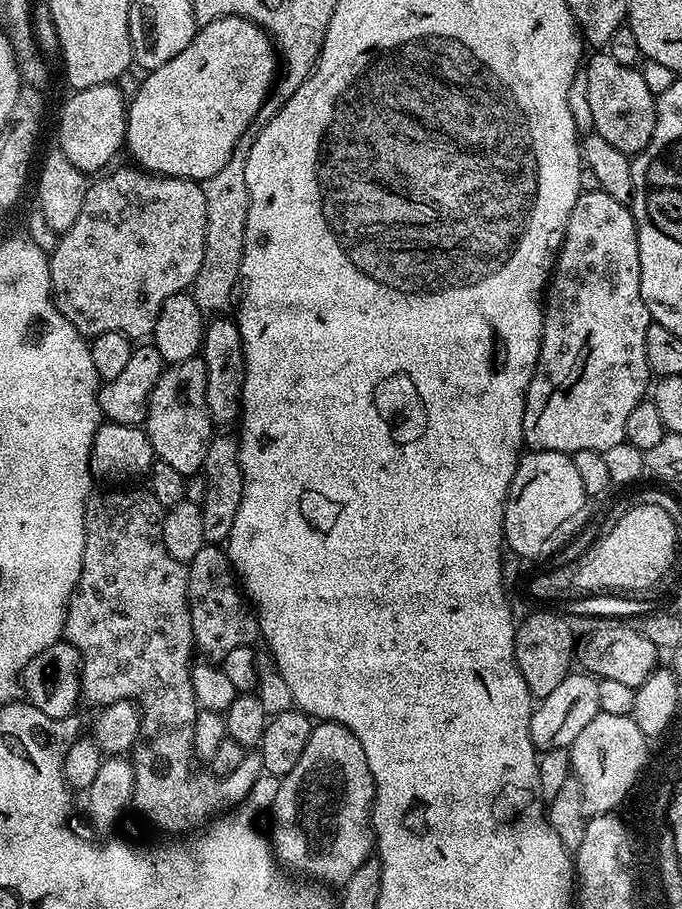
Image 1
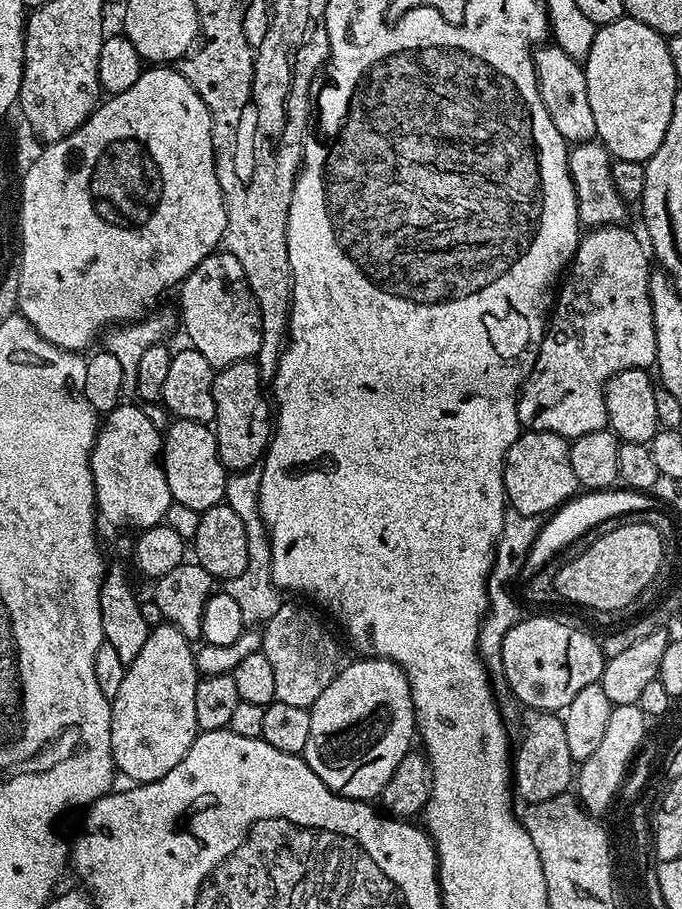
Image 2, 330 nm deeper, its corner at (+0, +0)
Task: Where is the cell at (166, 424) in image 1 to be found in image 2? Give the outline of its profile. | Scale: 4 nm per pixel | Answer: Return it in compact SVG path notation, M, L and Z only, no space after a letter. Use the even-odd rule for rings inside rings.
M173 419L162 432L162 463L175 503L202 513L224 500L229 473L220 461L216 433L209 425Z

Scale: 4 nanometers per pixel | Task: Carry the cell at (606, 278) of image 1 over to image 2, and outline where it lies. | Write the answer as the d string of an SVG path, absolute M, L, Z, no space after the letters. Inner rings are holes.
M605 224L602 228L593 228L585 231L580 238L580 245L576 247L576 254L572 257L570 267L563 277L558 288L558 295L554 300L554 307L550 312L550 319L544 329L544 337L538 350L538 358L534 362L532 372L524 382L524 387L520 389L519 396L516 397L516 413L520 419L521 429L529 432L553 432L564 437L571 442L577 440L582 434L594 434L598 430L608 428L608 415L606 414L606 402L604 401L604 388L608 385L608 380L615 372L630 370L631 368L651 369L656 362L656 343L654 342L654 310L650 306L650 278L652 272L648 268L650 264L650 252L645 241L640 240L620 224Z

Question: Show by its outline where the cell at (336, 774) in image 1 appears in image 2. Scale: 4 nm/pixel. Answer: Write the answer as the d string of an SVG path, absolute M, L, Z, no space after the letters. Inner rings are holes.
M356 658L353 664L339 669L336 677L318 694L318 702L310 709L310 738L306 738L306 746L302 753L304 761L326 782L332 792L342 798L372 802L380 795L380 791L390 782L394 770L398 770L398 762L413 751L416 730L416 711L412 705L410 682L406 674L392 660L375 658Z

